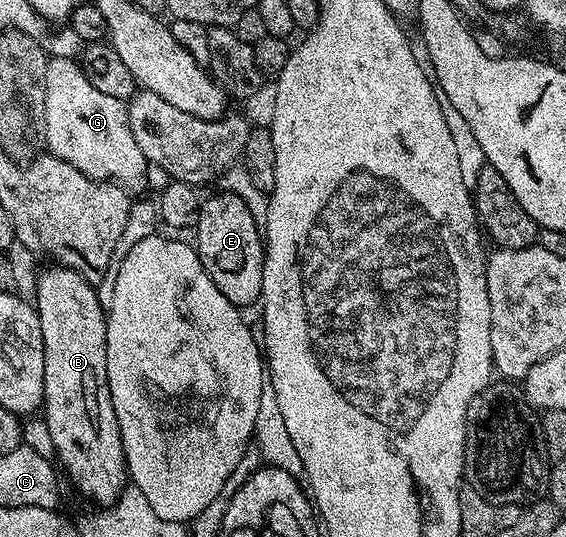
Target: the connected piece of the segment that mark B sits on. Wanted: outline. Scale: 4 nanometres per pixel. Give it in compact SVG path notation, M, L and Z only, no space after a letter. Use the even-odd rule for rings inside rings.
M48 267L36 281L34 304L40 316L42 347L44 348L44 404L42 414L48 424L48 437L56 448L55 460L63 476L72 480L72 485L84 497L93 501L93 506L107 507L114 504L129 484L128 464L122 447L122 435L118 431L118 419L110 399L110 387L106 375L106 331L108 319L106 308L99 302L97 286L90 284L73 269Z

